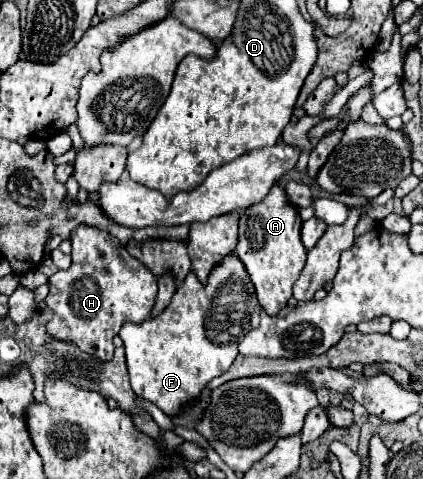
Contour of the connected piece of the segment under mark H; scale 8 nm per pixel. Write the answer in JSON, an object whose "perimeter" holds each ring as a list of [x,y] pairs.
{"perimeter":[[[88,224],[76,226],[70,234],[70,240],[72,240],[72,266],[68,270],[58,270],[48,280],[50,294],[46,296],[46,304],[48,308],[54,310],[54,318],[48,322],[46,328],[50,336],[58,340],[70,340],[80,350],[94,354],[100,360],[110,360],[114,354],[112,338],[120,332],[120,326],[126,320],[142,322],[150,316],[152,304],[156,300],[158,280],[152,274],[152,270],[148,270],[148,266],[144,266],[140,260],[132,258],[132,254],[118,240],[114,240],[114,236],[96,226]]]}

